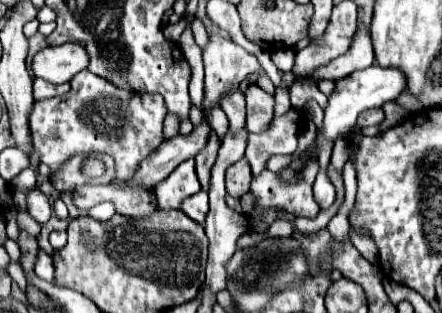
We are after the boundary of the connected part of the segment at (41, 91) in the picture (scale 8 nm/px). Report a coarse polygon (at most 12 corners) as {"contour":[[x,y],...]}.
{"contour":[[34,80],[34,98],[48,100],[64,96],[70,90],[66,84]]}

